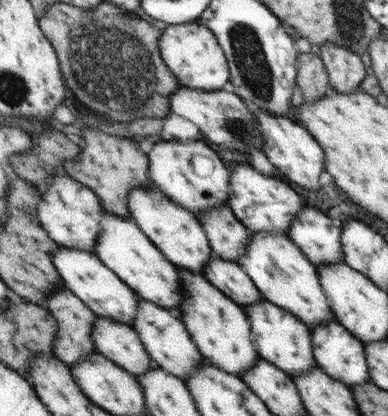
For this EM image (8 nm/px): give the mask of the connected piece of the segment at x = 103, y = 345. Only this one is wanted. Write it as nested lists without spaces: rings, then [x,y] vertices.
[[[97,317],[95,333],[91,336],[95,340],[97,352],[113,360],[133,376],[145,375],[153,366],[154,362],[144,348],[139,334],[123,322]]]

